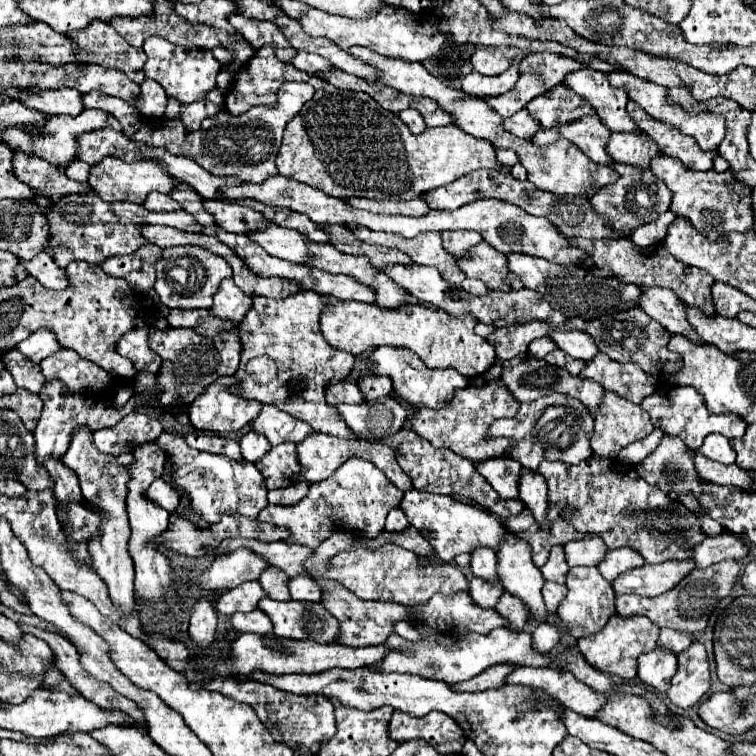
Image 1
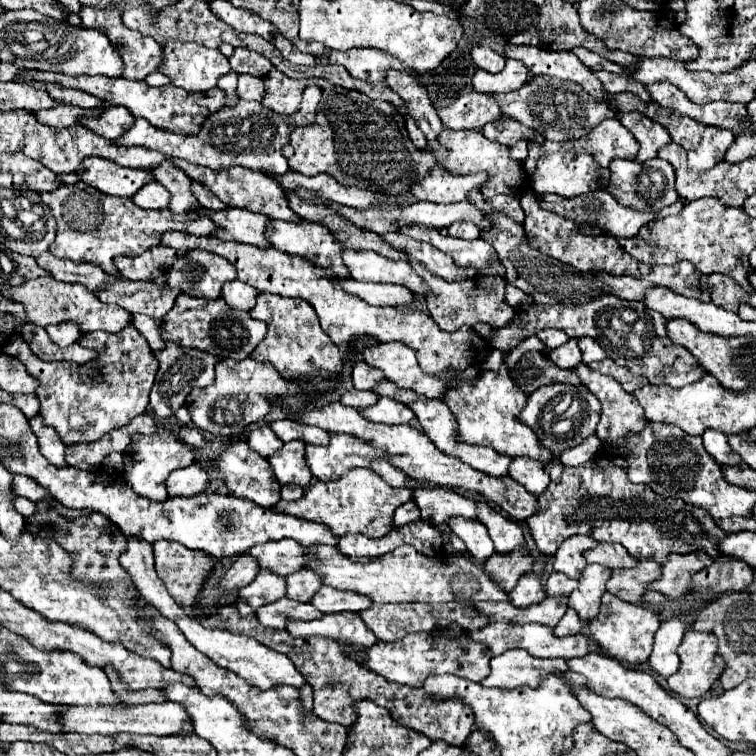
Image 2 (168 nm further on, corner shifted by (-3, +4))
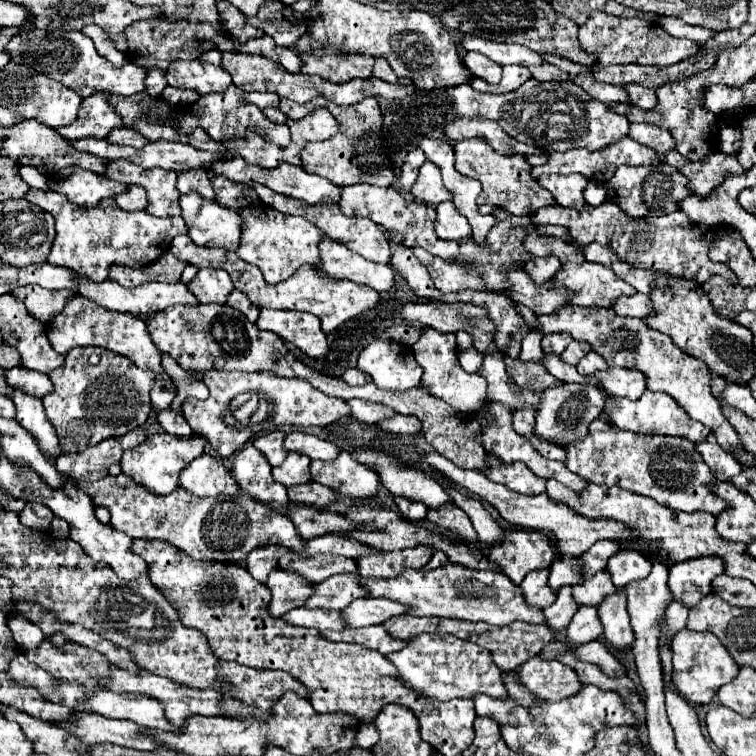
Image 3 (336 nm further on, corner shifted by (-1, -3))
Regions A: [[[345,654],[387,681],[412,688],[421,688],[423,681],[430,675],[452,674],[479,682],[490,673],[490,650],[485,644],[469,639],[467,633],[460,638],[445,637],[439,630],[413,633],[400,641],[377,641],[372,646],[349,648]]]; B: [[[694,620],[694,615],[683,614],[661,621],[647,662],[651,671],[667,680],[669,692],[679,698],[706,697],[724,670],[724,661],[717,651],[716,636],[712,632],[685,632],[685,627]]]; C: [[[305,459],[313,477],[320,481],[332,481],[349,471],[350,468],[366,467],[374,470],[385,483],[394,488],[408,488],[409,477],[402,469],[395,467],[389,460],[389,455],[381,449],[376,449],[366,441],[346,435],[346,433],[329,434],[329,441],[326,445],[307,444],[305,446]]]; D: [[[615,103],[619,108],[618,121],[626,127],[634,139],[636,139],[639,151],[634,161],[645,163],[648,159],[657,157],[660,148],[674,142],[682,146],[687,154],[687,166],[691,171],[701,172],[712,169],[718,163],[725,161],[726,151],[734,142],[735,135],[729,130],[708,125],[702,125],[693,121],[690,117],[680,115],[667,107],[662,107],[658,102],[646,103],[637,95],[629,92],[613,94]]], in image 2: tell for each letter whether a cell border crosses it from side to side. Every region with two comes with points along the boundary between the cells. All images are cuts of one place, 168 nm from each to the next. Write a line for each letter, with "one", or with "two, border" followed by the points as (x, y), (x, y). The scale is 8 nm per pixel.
A: one
B: two, border (685, 632), (677, 646), (679, 666), (666, 679)
C: one
D: two, border (619, 113), (637, 111), (645, 114), (657, 122), (668, 133), (672, 141)

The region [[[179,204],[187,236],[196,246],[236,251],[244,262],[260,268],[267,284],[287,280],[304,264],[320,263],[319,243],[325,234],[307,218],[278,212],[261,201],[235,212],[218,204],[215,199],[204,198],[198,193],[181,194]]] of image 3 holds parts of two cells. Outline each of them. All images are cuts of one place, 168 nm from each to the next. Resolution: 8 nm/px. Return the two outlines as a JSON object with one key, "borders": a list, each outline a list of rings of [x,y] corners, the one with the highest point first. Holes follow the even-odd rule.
{"borders":[[[[198,193],[181,194],[180,217],[185,220],[187,236],[192,238],[196,246],[205,248],[224,248],[235,251],[240,247],[242,233],[242,218],[238,212],[230,210],[215,199],[204,198]]],[[[261,201],[239,210],[238,214],[242,218],[242,233],[236,254],[244,262],[258,266],[267,284],[274,285],[287,280],[304,264],[319,265],[319,243],[325,234],[307,218],[278,212]]]]}

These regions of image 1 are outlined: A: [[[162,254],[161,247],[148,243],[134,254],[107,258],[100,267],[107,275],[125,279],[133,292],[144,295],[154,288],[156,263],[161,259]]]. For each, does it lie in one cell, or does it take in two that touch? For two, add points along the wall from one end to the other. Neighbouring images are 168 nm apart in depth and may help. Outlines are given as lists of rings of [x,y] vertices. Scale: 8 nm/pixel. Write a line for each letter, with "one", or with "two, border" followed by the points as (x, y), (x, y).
A: one

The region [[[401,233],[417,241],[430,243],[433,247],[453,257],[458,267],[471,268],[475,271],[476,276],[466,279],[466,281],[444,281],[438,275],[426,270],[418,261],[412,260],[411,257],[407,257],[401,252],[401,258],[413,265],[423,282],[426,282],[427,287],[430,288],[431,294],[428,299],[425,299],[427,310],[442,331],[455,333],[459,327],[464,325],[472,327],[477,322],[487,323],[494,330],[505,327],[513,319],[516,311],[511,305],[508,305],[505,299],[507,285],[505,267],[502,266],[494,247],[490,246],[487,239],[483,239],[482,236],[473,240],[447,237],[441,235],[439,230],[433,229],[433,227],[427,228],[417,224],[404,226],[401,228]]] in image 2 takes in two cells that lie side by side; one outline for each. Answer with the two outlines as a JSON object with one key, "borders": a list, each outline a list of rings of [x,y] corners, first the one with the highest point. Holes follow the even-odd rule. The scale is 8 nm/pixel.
{"borders":[[[[410,225],[401,228],[401,233],[417,241],[428,242],[433,247],[453,257],[458,267],[471,268],[477,276],[498,276],[505,278],[505,267],[494,247],[481,236],[478,239],[465,240],[441,235],[439,230],[422,225]]],[[[401,252],[401,258],[406,259],[411,263],[418,275],[422,277],[423,282],[427,283],[431,294],[428,299],[425,299],[429,315],[432,316],[435,323],[442,331],[455,333],[459,327],[469,325],[472,327],[477,322],[487,323],[492,329],[505,327],[508,322],[513,319],[515,310],[511,305],[508,305],[505,299],[505,288],[507,280],[498,276],[474,276],[466,281],[449,282],[444,281],[438,275],[432,274],[426,270],[418,261],[412,260]]]]}

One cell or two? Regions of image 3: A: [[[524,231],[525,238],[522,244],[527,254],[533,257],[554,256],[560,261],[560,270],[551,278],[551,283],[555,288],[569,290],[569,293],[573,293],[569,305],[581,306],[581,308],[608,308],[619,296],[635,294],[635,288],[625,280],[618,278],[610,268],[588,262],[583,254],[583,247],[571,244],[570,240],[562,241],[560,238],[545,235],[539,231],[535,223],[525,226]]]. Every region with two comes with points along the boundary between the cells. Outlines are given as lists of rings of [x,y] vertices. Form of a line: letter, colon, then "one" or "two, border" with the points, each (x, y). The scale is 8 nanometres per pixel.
A: one

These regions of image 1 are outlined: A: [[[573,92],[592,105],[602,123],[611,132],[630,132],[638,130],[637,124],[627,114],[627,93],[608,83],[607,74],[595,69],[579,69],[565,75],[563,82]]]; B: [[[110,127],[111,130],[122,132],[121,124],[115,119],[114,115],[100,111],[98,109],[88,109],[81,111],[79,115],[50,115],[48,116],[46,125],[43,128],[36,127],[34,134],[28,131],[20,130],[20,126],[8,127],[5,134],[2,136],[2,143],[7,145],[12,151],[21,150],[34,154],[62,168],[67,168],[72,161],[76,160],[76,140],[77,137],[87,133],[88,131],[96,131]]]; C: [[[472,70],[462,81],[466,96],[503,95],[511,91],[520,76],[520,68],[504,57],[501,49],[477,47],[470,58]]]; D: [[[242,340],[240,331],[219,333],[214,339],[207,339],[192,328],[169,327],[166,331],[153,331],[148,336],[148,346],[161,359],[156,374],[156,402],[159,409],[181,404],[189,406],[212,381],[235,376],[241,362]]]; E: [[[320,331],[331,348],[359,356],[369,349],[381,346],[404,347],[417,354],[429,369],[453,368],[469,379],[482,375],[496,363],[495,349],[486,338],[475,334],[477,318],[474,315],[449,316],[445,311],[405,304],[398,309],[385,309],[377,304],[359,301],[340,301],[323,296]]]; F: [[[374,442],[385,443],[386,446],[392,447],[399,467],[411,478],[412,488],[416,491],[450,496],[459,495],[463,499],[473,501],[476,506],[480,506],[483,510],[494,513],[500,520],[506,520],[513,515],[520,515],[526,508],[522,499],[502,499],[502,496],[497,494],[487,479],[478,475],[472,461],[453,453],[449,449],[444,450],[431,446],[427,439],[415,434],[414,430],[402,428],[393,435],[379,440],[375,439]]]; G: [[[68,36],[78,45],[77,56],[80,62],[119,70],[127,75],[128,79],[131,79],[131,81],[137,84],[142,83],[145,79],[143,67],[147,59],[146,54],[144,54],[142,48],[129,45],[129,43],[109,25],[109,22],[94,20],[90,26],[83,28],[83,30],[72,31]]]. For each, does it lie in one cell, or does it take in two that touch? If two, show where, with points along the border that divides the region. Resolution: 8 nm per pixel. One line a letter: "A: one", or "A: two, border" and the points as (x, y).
A: one
B: one
C: two, border (511, 63), (503, 72), (496, 75), (485, 75), (474, 69), (472, 70)
D: one
E: one
F: one
G: one

